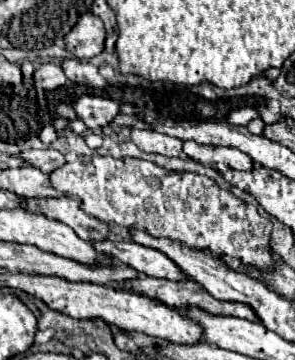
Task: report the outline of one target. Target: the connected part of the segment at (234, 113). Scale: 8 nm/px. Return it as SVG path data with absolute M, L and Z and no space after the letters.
M251 106L237 108L237 110L231 110L231 112L227 114L227 122L233 124L233 126L247 126L253 118L257 118L257 110L251 108Z

